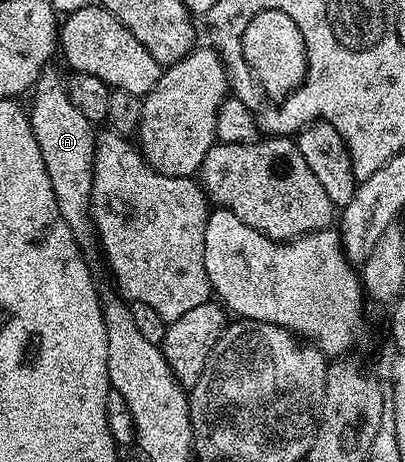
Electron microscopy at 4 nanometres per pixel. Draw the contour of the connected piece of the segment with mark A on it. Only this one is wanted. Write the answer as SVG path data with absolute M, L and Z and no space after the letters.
M54 64L47 65L43 69L42 75L32 87L34 94L34 107L29 107L28 113L32 132L36 136L36 144L40 144L40 156L44 156L44 168L48 172L48 180L52 180L52 192L56 192L56 204L58 210L62 213L62 219L68 224L68 228L74 234L74 239L79 247L95 245L96 230L92 225L90 217L90 193L94 183L94 139L96 137L95 127L76 108L76 104L70 99L67 79L62 78L60 71L54 67Z

